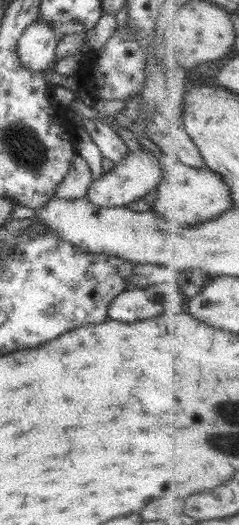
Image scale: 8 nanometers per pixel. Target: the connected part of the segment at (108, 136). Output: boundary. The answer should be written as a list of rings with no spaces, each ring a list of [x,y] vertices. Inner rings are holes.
[[[85,118],[83,123],[83,129],[99,148],[103,158],[107,158],[114,165],[122,162],[127,152],[120,136],[98,119]]]

